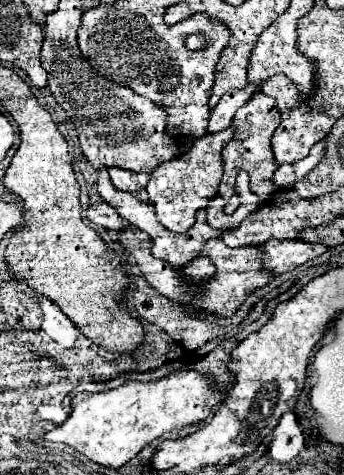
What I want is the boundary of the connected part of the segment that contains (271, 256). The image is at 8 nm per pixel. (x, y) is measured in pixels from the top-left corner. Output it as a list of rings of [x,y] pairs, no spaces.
[[[269,240],[263,244],[263,266],[273,274],[283,274],[325,252],[327,246],[323,244],[309,244],[303,240]]]

